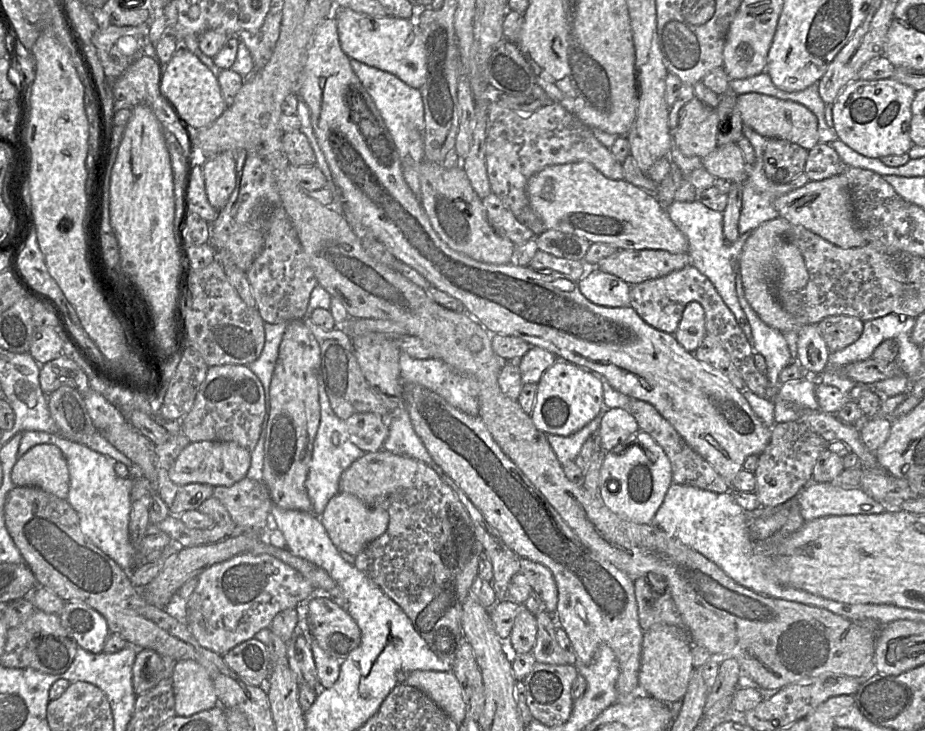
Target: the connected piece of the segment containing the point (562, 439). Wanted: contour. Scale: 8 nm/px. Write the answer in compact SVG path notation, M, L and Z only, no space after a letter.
M603 412L569 436L546 434L547 441L561 464L575 460L585 441L597 433L602 414Z

